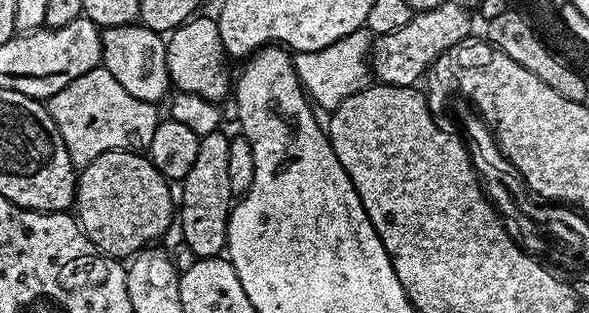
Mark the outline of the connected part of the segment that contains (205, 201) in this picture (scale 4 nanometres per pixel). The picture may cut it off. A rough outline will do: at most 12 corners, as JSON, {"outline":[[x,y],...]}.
{"outline":[[225,132],[201,138],[180,183],[181,238],[194,259],[229,241],[235,196]]}

